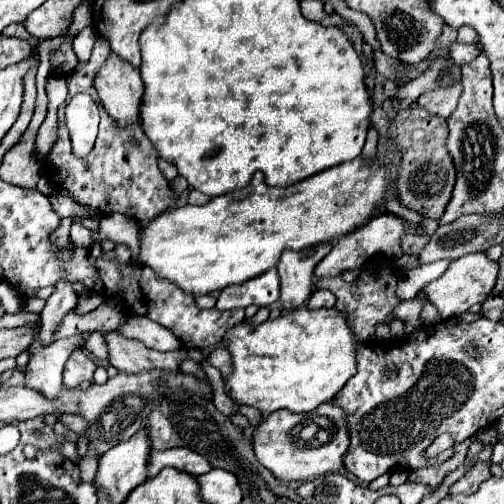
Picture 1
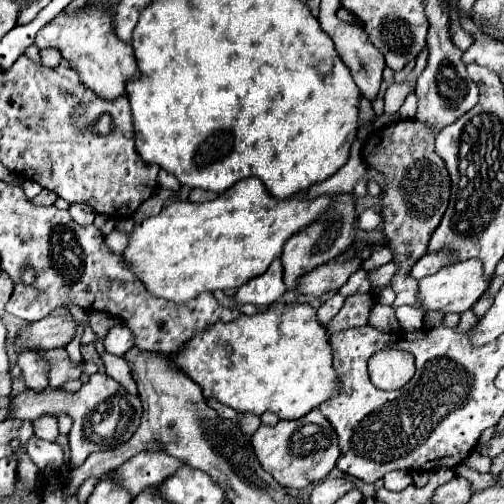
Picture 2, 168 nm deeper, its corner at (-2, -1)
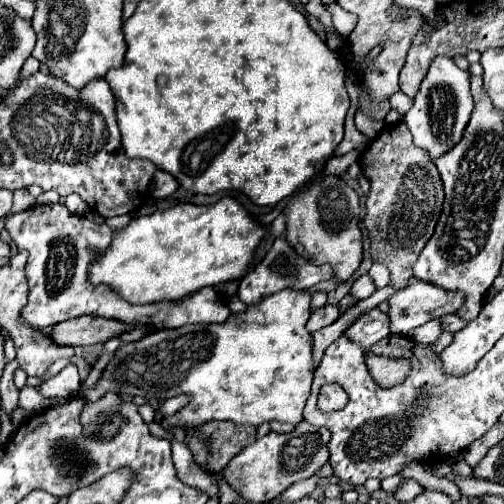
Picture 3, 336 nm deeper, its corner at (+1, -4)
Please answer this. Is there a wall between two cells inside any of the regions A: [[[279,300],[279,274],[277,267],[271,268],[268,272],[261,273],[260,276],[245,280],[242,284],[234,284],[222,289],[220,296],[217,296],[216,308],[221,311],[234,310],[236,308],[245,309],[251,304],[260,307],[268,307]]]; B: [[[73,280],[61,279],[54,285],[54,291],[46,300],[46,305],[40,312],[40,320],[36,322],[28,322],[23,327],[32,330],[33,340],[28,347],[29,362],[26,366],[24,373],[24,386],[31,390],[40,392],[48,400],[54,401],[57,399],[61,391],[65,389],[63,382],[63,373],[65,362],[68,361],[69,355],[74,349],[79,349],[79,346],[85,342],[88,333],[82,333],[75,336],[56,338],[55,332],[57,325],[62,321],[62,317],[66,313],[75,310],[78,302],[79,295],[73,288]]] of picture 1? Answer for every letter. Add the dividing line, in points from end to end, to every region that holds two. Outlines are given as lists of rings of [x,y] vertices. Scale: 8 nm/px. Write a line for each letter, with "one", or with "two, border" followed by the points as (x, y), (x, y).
A: one
B: two, border (38, 323), (40, 326), (39, 339), (43, 343), (49, 343), (54, 340)

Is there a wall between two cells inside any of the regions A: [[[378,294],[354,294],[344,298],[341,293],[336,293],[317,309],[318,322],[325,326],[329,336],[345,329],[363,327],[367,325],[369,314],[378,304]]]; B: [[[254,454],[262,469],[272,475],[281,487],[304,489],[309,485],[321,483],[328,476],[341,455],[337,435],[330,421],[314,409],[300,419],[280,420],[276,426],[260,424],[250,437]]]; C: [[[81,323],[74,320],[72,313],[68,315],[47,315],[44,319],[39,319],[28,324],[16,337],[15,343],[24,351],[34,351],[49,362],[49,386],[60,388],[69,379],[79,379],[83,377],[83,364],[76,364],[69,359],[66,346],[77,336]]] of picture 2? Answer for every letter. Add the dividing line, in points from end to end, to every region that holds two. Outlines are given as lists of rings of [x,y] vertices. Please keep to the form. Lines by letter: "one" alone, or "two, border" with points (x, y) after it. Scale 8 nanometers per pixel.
A: two, border (345, 298), (342, 306), (325, 326)
B: one
C: two, border (64, 348), (38, 348), (34, 351)

